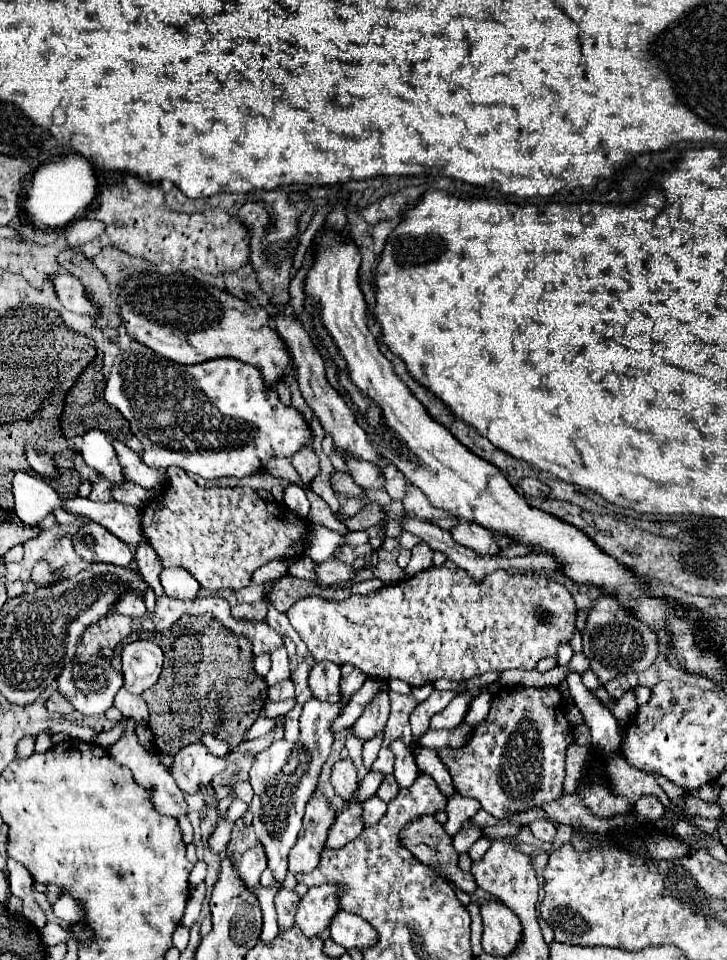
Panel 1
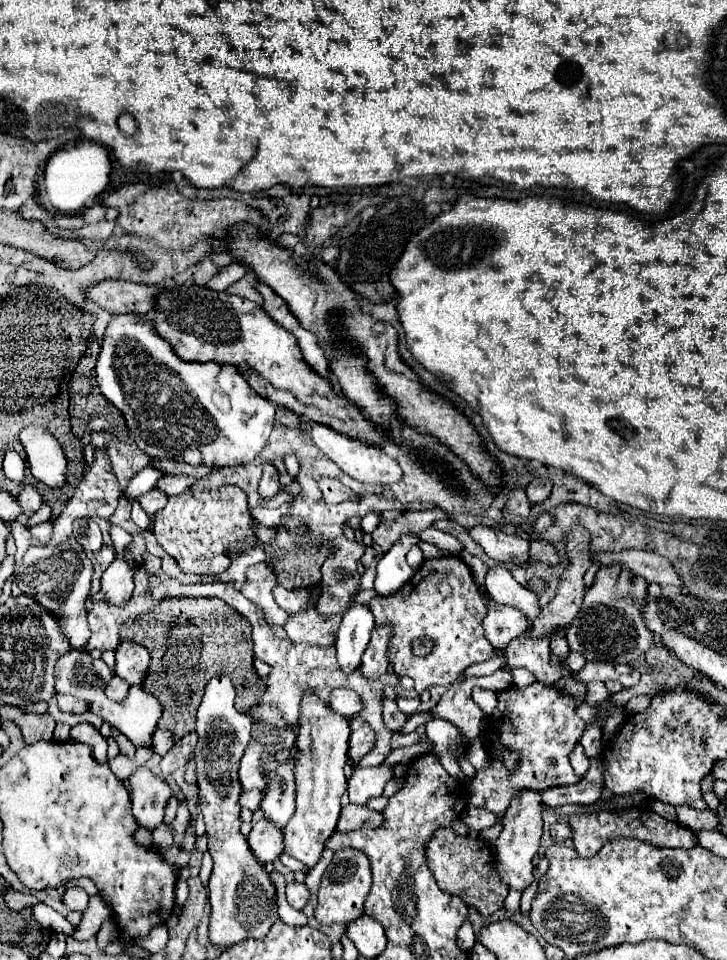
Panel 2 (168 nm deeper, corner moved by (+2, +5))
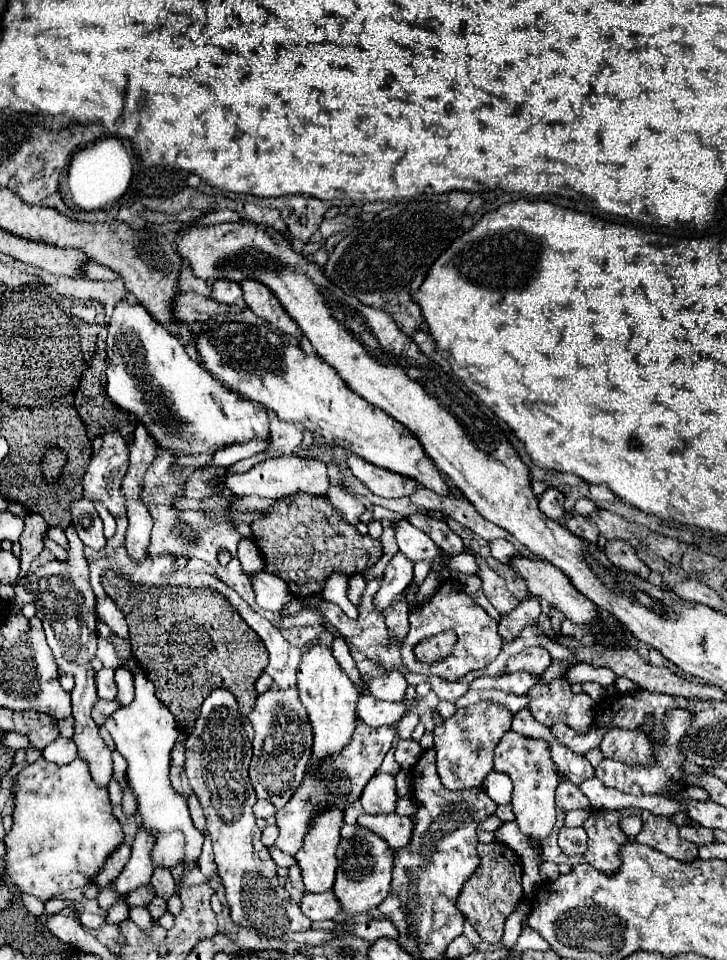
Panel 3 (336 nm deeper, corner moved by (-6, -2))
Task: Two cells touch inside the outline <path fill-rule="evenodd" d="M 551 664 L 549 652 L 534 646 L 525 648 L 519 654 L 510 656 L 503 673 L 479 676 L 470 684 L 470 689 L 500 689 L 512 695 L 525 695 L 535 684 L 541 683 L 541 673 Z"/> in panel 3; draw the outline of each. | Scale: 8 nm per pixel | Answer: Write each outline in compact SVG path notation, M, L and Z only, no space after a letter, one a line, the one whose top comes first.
M534 646L531 648L525 648L519 654L510 656L506 662L503 674L513 674L515 672L530 672L532 674L541 675L548 665L551 664L551 658L549 652Z
M522 671L513 674L479 676L470 684L470 689L478 691L481 689L500 689L502 692L512 695L525 695L535 684L541 683L541 675Z

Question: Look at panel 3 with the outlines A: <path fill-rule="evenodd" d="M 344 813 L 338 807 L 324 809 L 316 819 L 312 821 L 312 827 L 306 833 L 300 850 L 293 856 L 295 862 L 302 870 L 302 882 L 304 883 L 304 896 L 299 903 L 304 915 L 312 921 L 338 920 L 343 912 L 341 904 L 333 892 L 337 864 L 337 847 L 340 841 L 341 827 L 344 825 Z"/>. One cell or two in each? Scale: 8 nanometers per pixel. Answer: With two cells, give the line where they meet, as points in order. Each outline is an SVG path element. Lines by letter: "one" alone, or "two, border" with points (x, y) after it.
A: two, border (332, 889), (319, 893), (305, 891)

